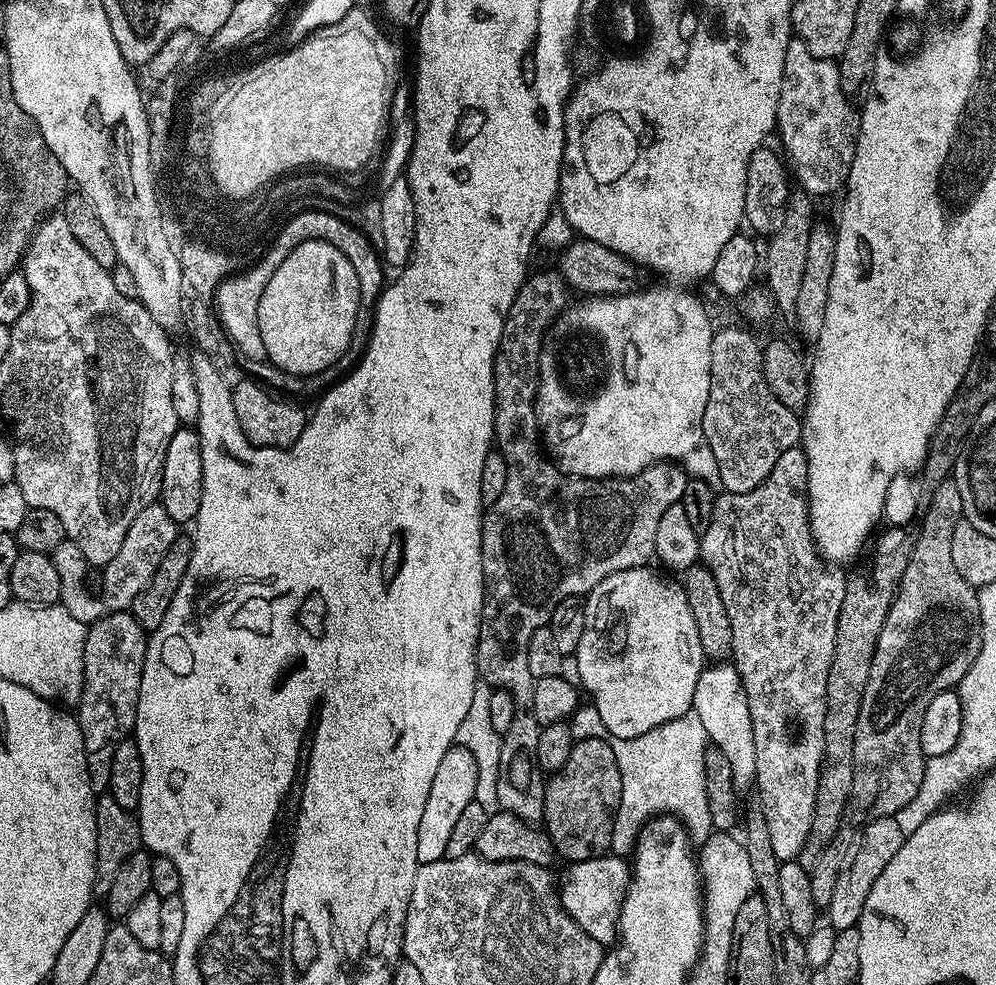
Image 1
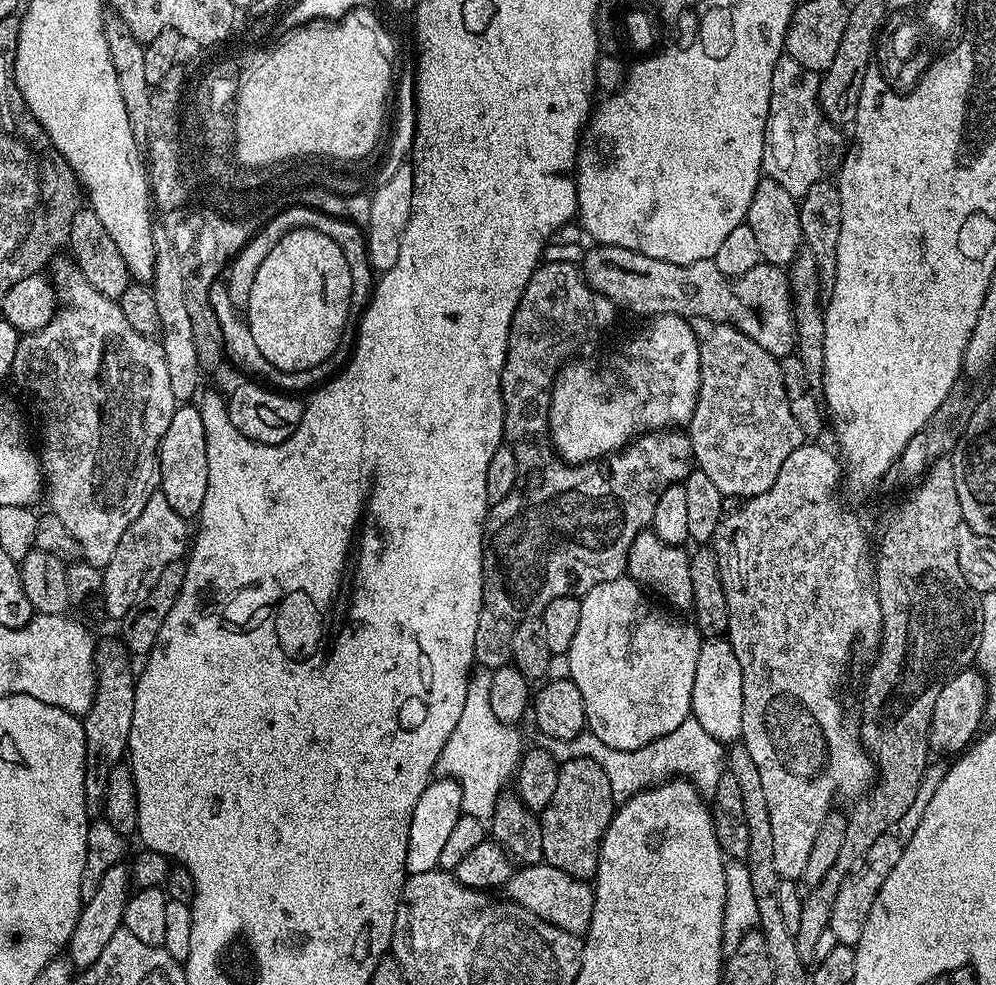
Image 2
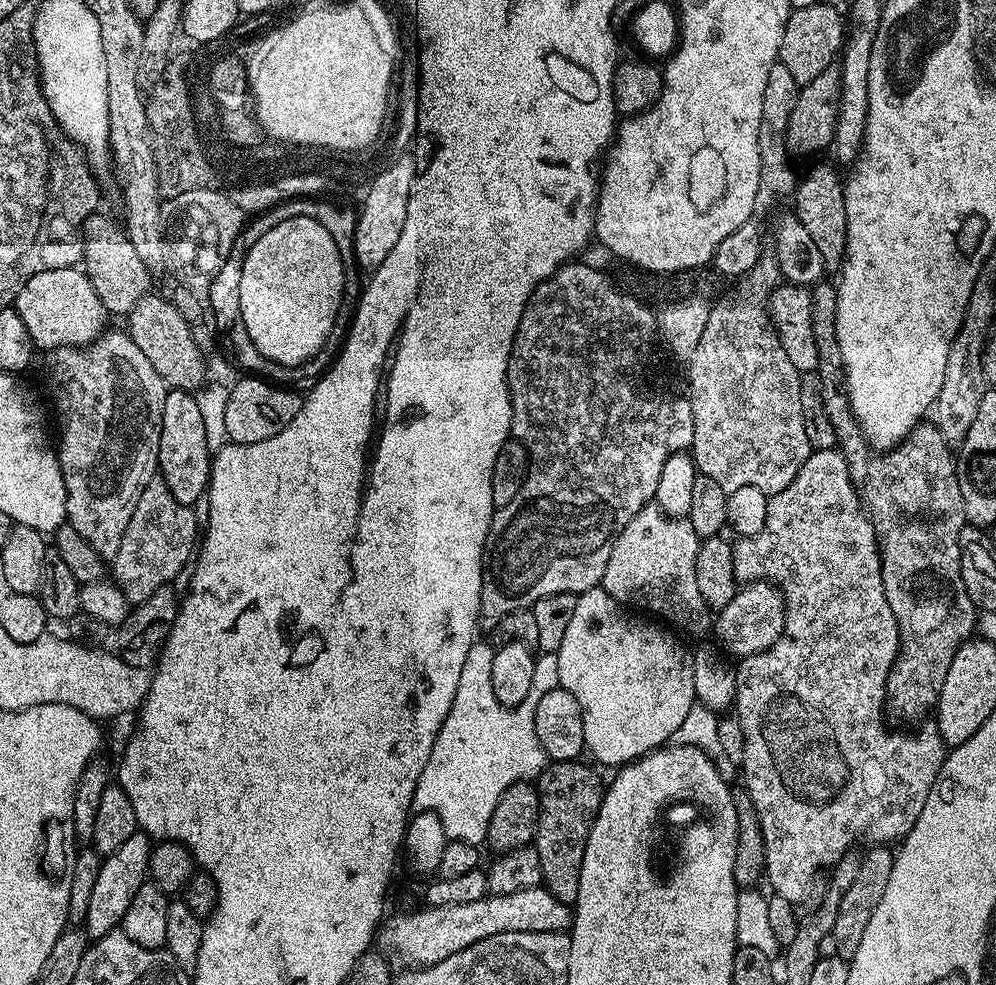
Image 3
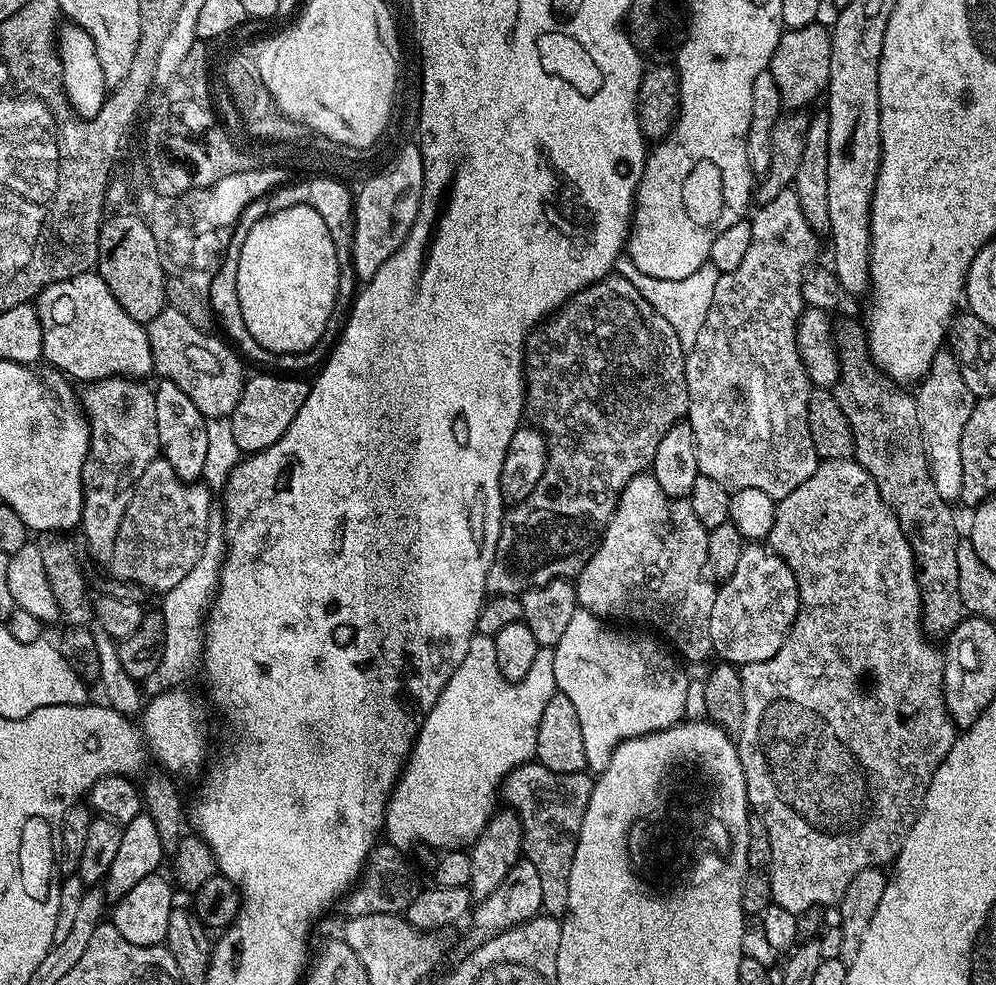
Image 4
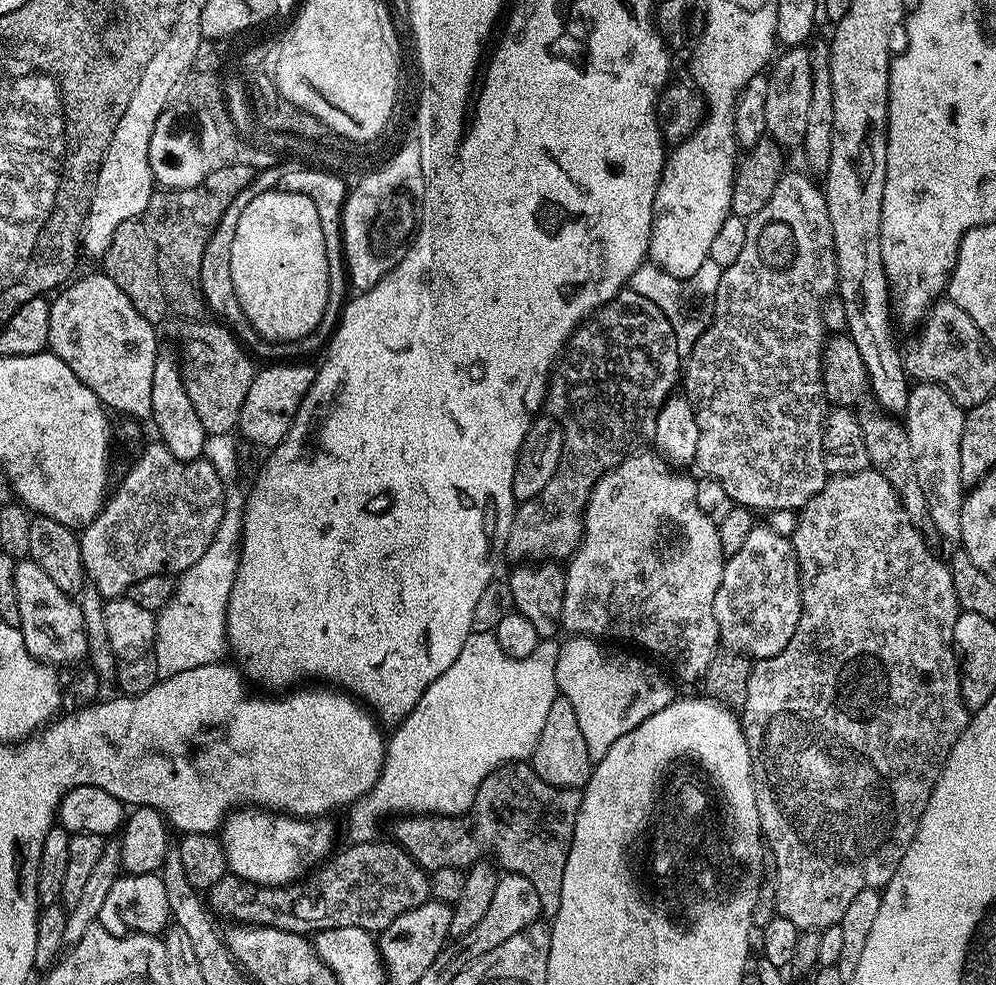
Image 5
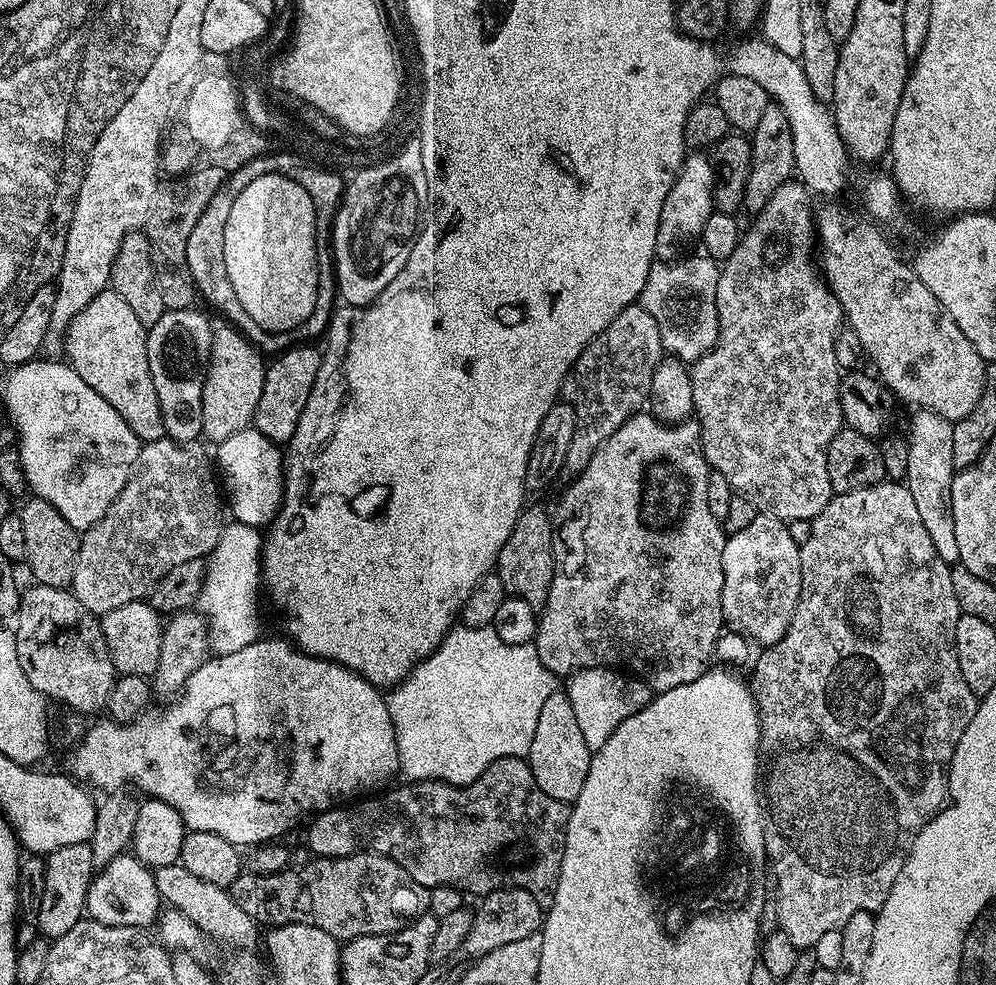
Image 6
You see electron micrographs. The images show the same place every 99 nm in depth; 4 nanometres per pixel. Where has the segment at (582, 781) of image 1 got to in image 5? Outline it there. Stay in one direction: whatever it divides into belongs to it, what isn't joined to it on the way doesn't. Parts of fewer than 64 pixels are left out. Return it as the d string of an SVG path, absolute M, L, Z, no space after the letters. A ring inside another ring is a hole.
M513 762L494 768L478 786L478 794L468 812L461 816L425 816L408 814L393 826L395 843L407 850L410 858L425 870L438 868L471 869L481 863L492 852L497 865L504 867L505 873L522 874L522 878L530 878L534 890L538 890L540 911L551 918L558 914L558 906L562 906L562 874L566 870L566 858L570 854L570 846L574 838L574 826L580 813L581 793L575 788L555 788L546 783L533 770L531 763Z

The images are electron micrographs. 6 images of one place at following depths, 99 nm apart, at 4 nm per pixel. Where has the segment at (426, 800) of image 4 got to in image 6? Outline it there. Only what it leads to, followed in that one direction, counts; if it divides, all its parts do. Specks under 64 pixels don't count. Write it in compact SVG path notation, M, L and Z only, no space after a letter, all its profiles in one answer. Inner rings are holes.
M490 626L487 628L453 627L452 631L445 636L443 642L421 664L417 664L405 680L401 680L387 693L388 709L390 710L390 718L396 735L396 745L398 746L399 771L401 773L405 772L408 775L405 777L412 782L417 780L440 780L444 784L467 786L473 784L495 760L500 760L504 756L527 757L530 742L534 742L534 730L538 726L538 713L542 711L546 698L550 698L550 694L557 691L557 688L558 678L542 664L542 658L536 653L535 643L510 646L506 642L502 642L502 638L498 638L498 634Z

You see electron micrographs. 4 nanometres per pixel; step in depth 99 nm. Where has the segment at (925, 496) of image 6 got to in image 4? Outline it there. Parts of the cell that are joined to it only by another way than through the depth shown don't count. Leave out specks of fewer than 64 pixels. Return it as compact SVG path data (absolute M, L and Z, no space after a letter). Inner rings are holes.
M951 350L936 353L930 370L919 381L917 388L920 389L915 389L914 395L920 415L920 432L924 435L924 453L934 486L944 500L959 501L962 490L962 430L966 430L966 422L970 422L977 397L973 396L970 386L966 386L960 363Z

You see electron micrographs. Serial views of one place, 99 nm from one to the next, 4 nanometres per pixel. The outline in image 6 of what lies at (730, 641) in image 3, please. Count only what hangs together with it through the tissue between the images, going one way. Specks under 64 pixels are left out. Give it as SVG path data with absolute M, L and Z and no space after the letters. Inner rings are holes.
M757 511L754 522L742 530L731 533L725 539L722 550L722 610L725 621L733 629L753 636L759 644L765 646L777 644L786 634L794 618L794 610L800 597L800 545L790 536L787 523L771 516L769 512Z

